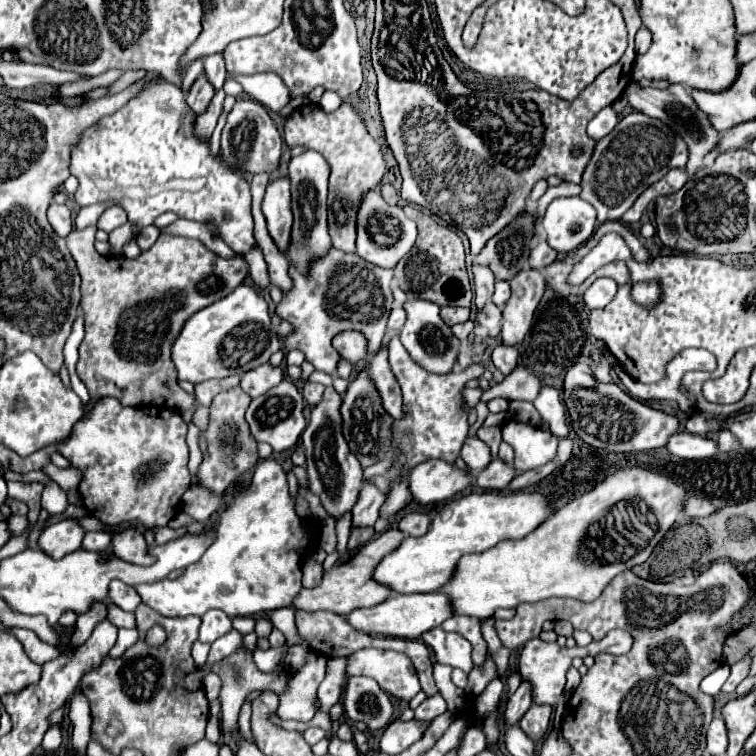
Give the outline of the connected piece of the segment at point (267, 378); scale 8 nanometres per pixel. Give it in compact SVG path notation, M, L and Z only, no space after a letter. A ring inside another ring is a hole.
M269 363L253 369L253 371L247 371L241 379L241 389L251 397L259 397L263 395L265 391L273 389L273 385L279 385L283 381L283 369L281 367L271 367Z

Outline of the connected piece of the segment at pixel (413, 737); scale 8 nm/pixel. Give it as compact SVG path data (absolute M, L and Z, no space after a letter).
M391 721L379 739L379 751L387 755L397 755L409 745L421 739L427 725L419 721Z

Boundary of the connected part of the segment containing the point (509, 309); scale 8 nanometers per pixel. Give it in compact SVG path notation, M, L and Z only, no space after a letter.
M525 269L519 271L511 281L511 297L503 307L503 343L517 345L523 341L531 327L533 313L545 291L543 271Z

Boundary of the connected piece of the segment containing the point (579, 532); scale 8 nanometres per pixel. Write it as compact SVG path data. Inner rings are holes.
M641 467L619 469L589 493L583 493L579 499L555 511L545 523L541 523L541 527L523 539L501 541L497 547L479 555L463 555L453 579L449 579L449 585L445 583L439 593L447 595L453 615L469 615L477 619L493 617L493 611L499 607L513 609L519 603L543 601L549 597L595 601L617 573L647 561L667 529L683 515L685 499L685 489L657 471ZM627 499L637 505L637 519L649 529L645 541L641 527L631 527L635 533L639 531L639 541L635 537L631 541L631 537L627 539L625 535L605 533L605 517L609 509Z

